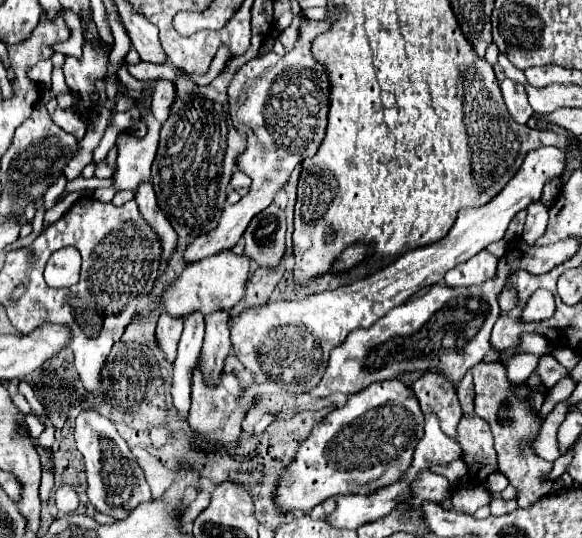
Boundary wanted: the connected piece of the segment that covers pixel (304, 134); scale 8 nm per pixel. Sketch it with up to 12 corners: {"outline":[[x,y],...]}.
{"outline":[[301,17],[287,55],[247,61],[227,87],[251,187],[185,251],[233,249],[327,131],[331,19]]}

